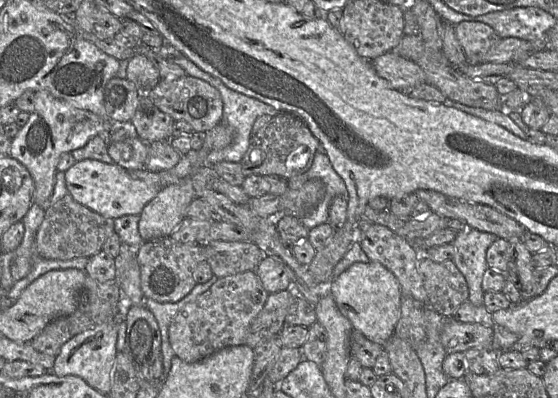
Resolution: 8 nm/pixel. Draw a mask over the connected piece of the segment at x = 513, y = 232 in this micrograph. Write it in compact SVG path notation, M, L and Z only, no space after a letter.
M420 189L414 192L420 201L425 202L432 212L444 217L445 219L458 219L473 229L488 232L498 238L510 241L512 238L524 239L526 229L514 219L504 213L484 204L475 203L466 199L446 196L442 193Z

